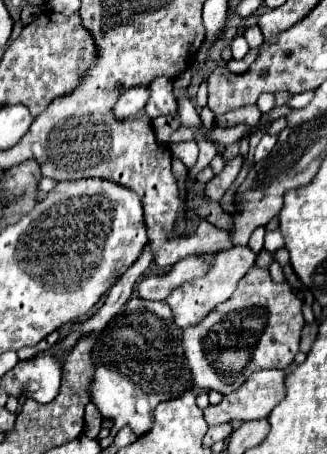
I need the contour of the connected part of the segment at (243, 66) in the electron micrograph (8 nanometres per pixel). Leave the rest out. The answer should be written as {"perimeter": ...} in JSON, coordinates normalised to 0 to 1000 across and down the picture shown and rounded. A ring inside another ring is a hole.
{"perimeter":[[[783,106],[783,112],[765,112],[765,117],[734,132],[703,132],[691,145],[713,163],[743,163],[743,159],[761,154],[761,145],[780,137],[780,128],[786,128],[789,119],[792,106]]]}

